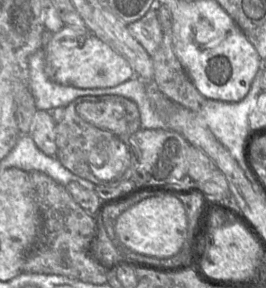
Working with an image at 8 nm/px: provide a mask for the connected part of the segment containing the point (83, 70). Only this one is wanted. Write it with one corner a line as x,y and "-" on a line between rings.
67,25
54,33
47,46
45,70
52,81
81,89
111,88
136,76
128,60
107,43
89,30

